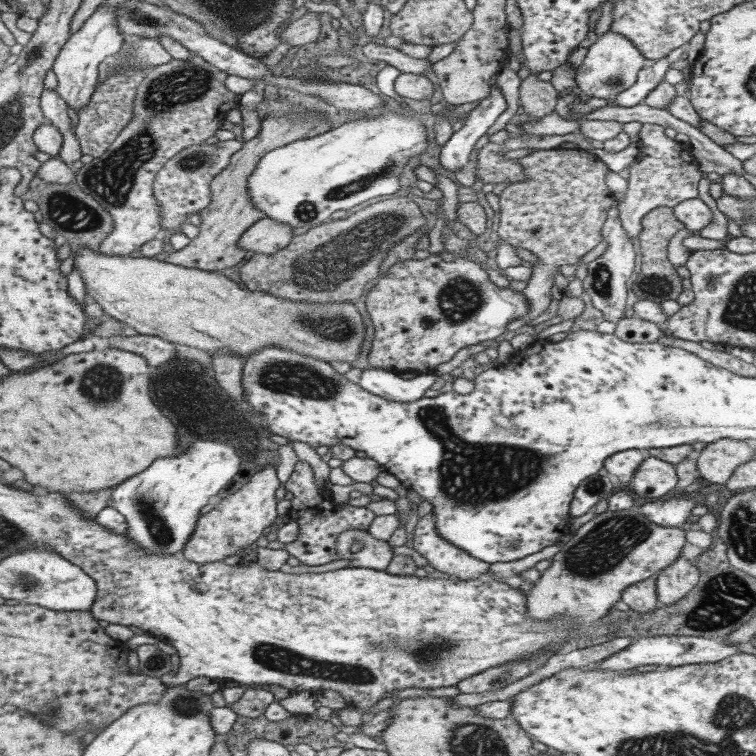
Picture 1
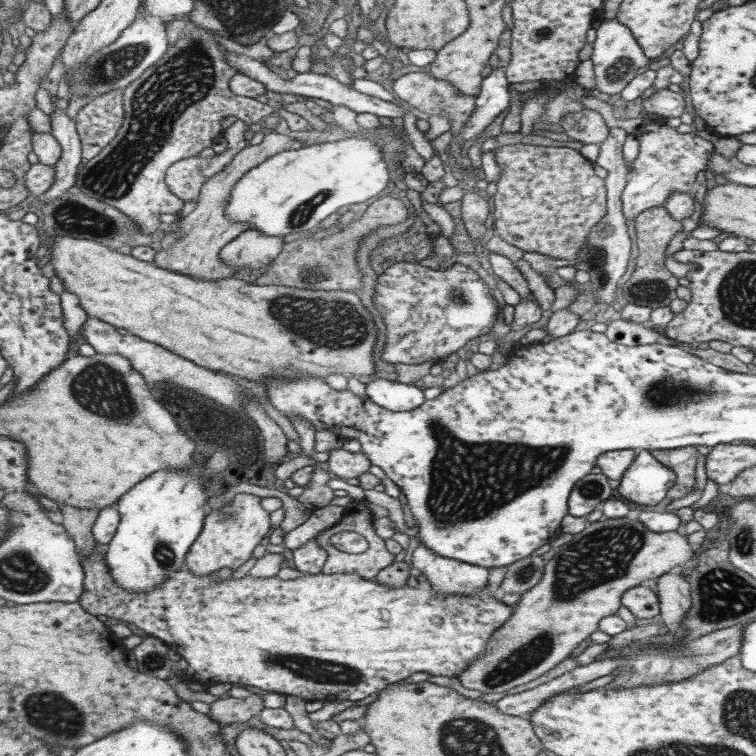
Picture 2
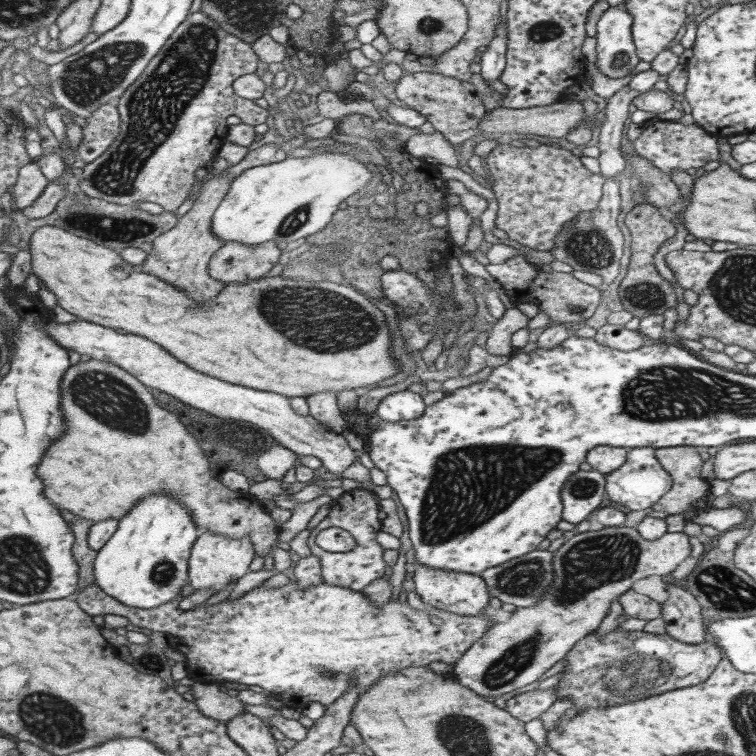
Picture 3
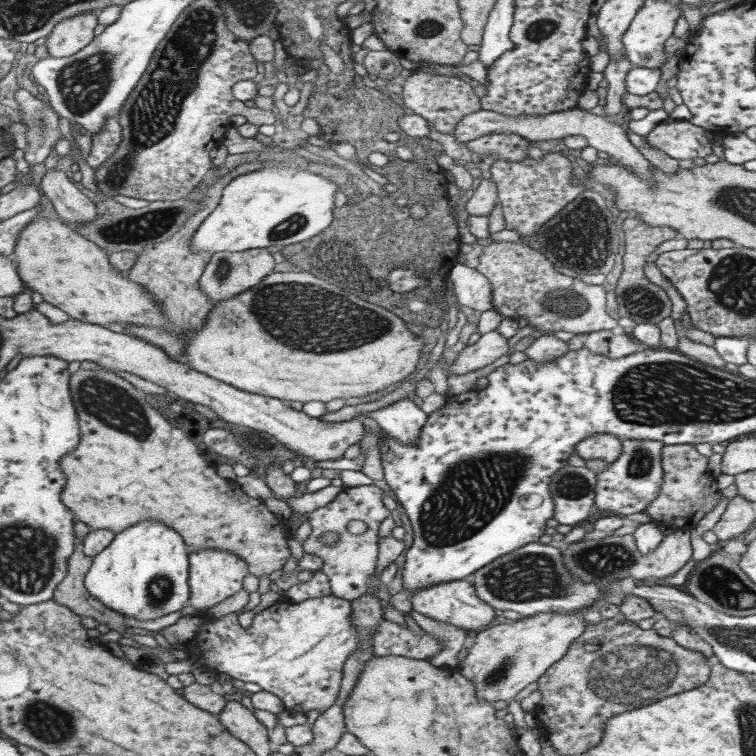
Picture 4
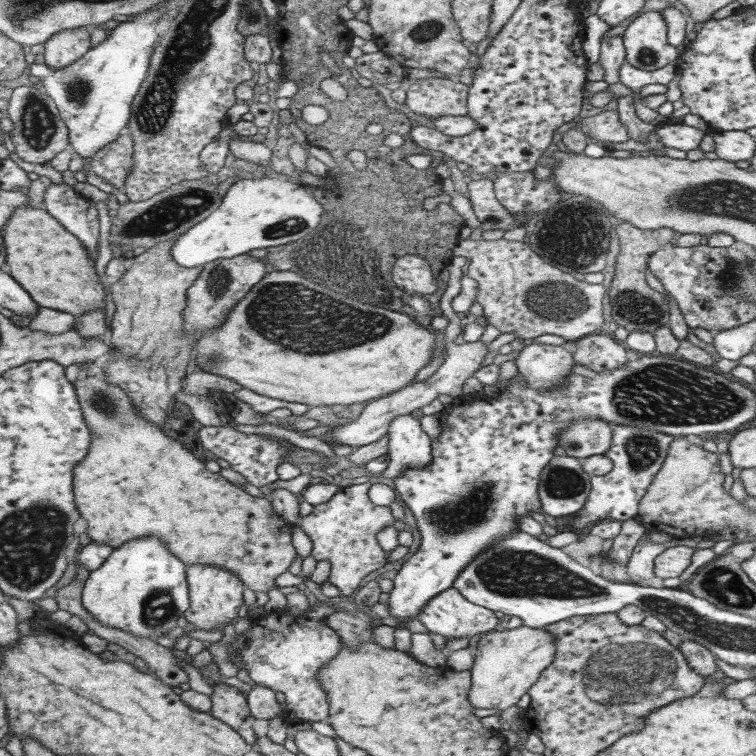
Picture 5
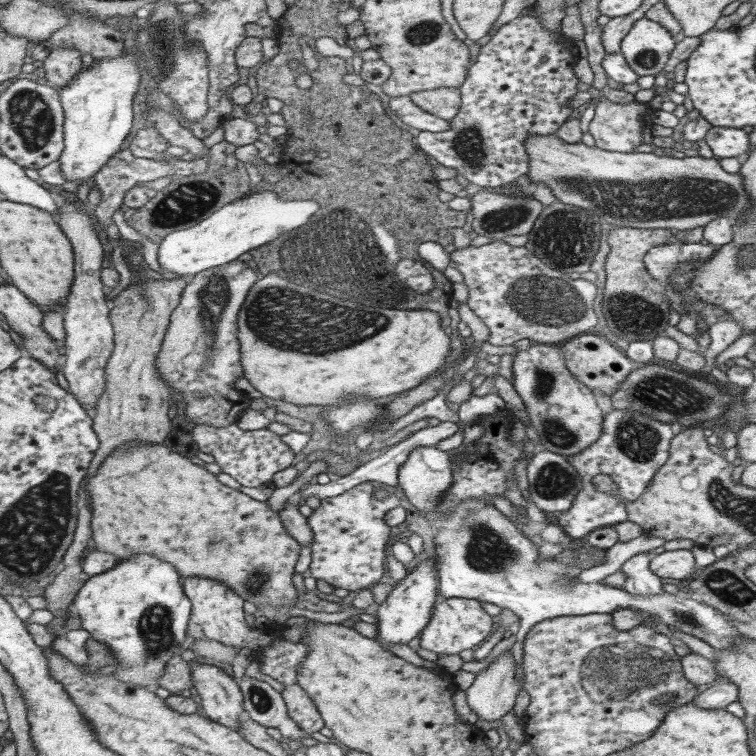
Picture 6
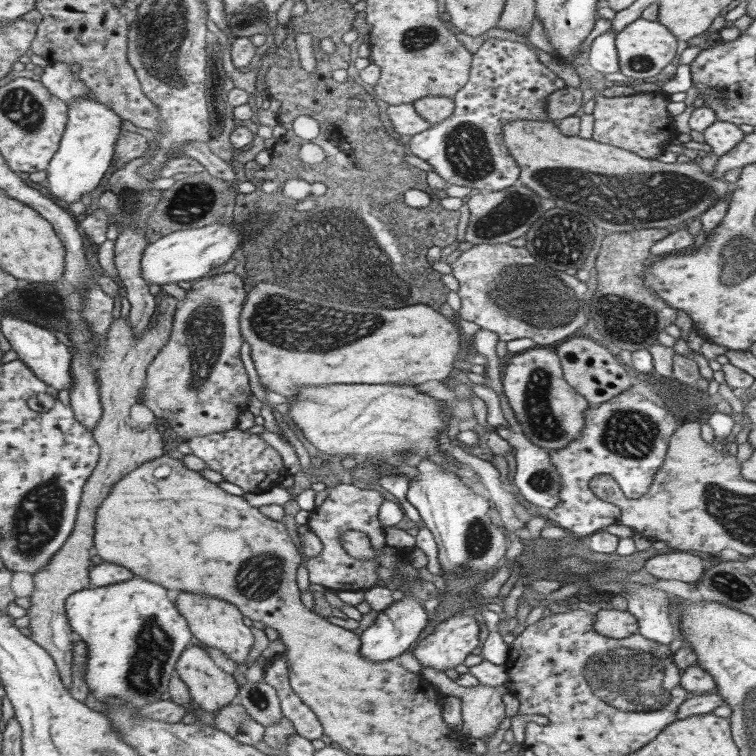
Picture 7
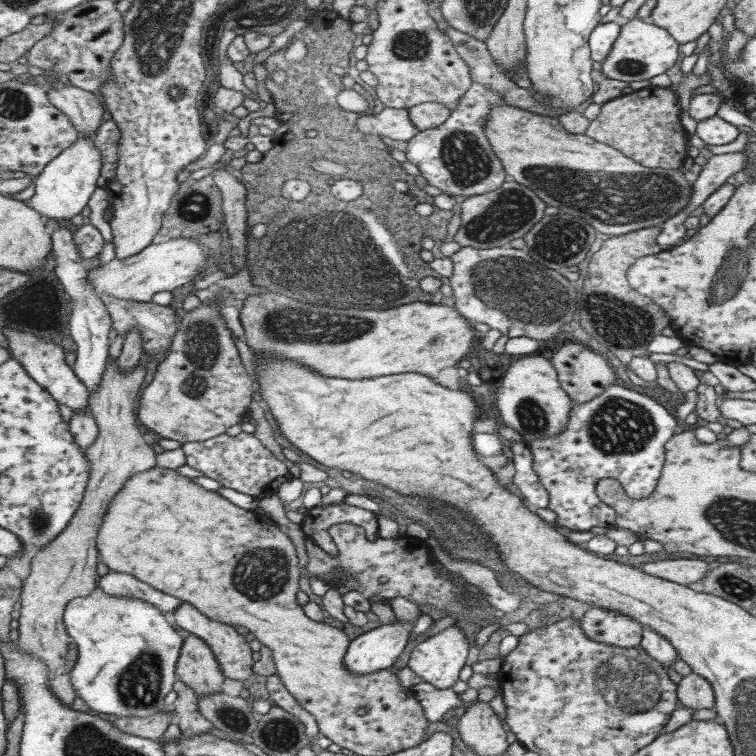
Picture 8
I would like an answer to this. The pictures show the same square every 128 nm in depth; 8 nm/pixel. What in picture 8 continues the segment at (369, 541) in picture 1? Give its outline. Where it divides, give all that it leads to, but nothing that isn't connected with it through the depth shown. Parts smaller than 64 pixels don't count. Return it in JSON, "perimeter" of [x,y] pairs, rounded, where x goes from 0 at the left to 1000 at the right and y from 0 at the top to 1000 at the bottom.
{"perimeter":[[[456,663],[406,673],[397,694],[403,709],[410,710],[438,737],[444,737],[446,729],[439,725],[440,714],[434,701],[442,693],[455,690],[478,696],[483,701],[487,714],[495,716],[501,712],[499,681],[489,675],[464,669]]]}

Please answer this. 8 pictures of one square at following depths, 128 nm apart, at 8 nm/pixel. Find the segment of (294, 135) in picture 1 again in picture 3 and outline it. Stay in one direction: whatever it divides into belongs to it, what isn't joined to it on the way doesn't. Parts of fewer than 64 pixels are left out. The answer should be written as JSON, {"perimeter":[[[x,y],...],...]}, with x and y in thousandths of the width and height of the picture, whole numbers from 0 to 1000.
{"perimeter":[[[362,189],[348,192],[336,200],[331,200],[315,217],[304,218],[292,229],[280,233],[272,242],[266,245],[263,257],[254,275],[235,290],[230,302],[209,312],[202,320],[201,333],[196,333],[193,344],[184,352],[188,358],[201,361],[212,366],[220,374],[228,374],[238,380],[253,397],[267,398],[279,397],[298,380],[296,372],[288,372],[275,361],[275,349],[280,337],[294,328],[299,320],[280,310],[280,286],[286,275],[298,265],[299,255],[304,249],[306,241],[327,226],[341,218],[366,216],[381,206],[380,198]]]}

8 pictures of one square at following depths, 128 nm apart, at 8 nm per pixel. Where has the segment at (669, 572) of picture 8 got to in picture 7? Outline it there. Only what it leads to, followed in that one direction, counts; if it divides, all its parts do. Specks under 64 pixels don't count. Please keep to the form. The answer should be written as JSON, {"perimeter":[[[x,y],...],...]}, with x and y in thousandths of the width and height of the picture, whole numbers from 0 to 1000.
{"perimeter":[[[905,729],[868,734],[854,743],[856,755],[862,763],[911,772],[921,772],[935,749],[922,733]]]}

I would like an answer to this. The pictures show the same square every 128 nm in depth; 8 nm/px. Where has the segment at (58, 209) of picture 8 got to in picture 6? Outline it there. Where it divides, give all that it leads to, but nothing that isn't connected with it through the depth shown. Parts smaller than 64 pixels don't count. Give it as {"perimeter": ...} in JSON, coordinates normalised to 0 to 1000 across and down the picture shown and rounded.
{"perimeter":[[[164,65],[153,75],[123,81],[116,91],[107,91],[85,115],[77,116],[85,146],[85,198],[77,212],[87,239],[124,235],[140,213],[159,198],[175,169],[177,130],[188,103],[183,83],[180,74]]]}

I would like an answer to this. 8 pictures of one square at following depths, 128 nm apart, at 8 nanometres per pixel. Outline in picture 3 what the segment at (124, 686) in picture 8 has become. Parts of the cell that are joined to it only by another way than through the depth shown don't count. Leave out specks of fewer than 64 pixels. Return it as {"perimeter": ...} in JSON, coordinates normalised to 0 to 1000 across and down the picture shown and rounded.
{"perimeter":[[[198,653],[157,687],[153,704],[128,729],[126,771],[171,803],[204,804],[233,792],[249,770],[249,742],[263,705],[251,673],[238,660]]]}

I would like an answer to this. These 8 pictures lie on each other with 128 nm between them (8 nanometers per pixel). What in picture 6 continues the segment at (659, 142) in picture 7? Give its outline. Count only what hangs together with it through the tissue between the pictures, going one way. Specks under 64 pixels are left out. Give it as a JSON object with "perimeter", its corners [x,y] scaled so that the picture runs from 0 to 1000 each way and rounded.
{"perimeter":[[[766,78],[761,85],[761,97],[765,106],[780,111],[779,120],[784,126],[786,131],[794,132],[787,142],[787,153],[779,164],[779,175],[787,185],[787,193],[796,196],[796,198],[807,198],[807,201],[833,201],[841,193],[852,190],[849,188],[849,160],[852,160],[854,152],[860,152],[865,146],[860,143],[860,138],[848,138],[845,135],[836,135],[832,138],[813,138],[800,128],[800,122],[794,122],[790,116],[786,116],[782,110],[780,85],[778,78]]]}

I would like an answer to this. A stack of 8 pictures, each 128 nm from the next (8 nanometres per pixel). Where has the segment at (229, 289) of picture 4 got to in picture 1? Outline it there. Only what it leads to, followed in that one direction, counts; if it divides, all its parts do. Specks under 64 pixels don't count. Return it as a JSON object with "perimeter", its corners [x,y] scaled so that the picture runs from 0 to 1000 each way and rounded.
{"perimeter":[[[351,286],[320,310],[315,324],[336,336],[356,337],[380,327],[389,311],[384,298]]]}

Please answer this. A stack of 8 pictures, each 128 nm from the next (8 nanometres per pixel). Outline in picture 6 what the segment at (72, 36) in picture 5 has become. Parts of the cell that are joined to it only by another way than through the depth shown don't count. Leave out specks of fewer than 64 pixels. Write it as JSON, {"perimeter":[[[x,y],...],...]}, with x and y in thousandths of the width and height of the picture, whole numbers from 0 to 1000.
{"perimeter":[[[79,62],[65,69],[57,81],[58,108],[77,118],[85,115],[108,87],[108,67],[98,62]]]}

